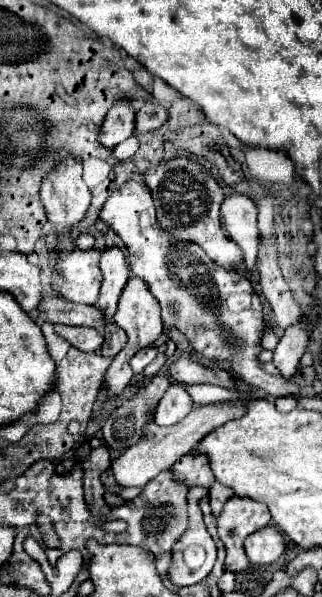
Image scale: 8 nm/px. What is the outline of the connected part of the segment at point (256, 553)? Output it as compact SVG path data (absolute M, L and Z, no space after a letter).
M265 526L245 540L245 552L251 564L271 564L283 554L283 550L285 540L275 526Z

